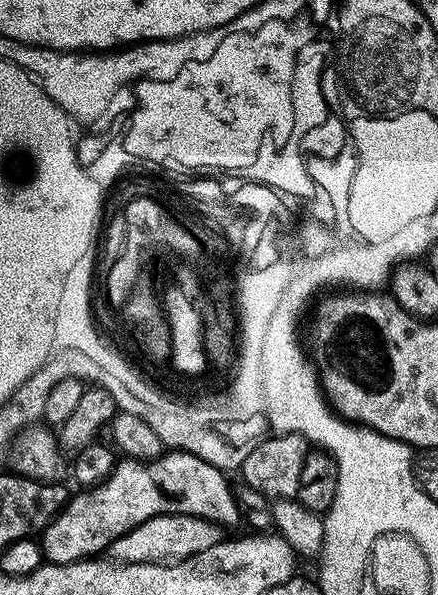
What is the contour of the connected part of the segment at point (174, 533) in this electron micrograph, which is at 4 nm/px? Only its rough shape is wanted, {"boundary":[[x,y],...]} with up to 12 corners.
{"boundary":[[193,515],[145,519],[111,544],[129,563],[184,561],[225,540]]}

